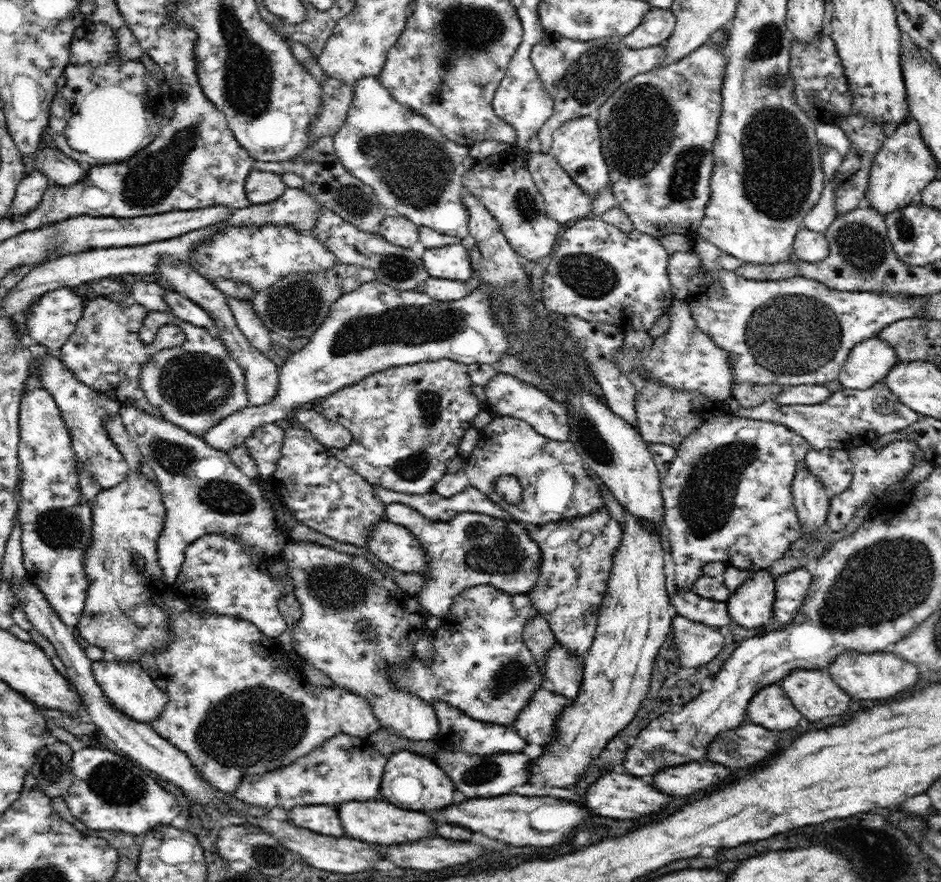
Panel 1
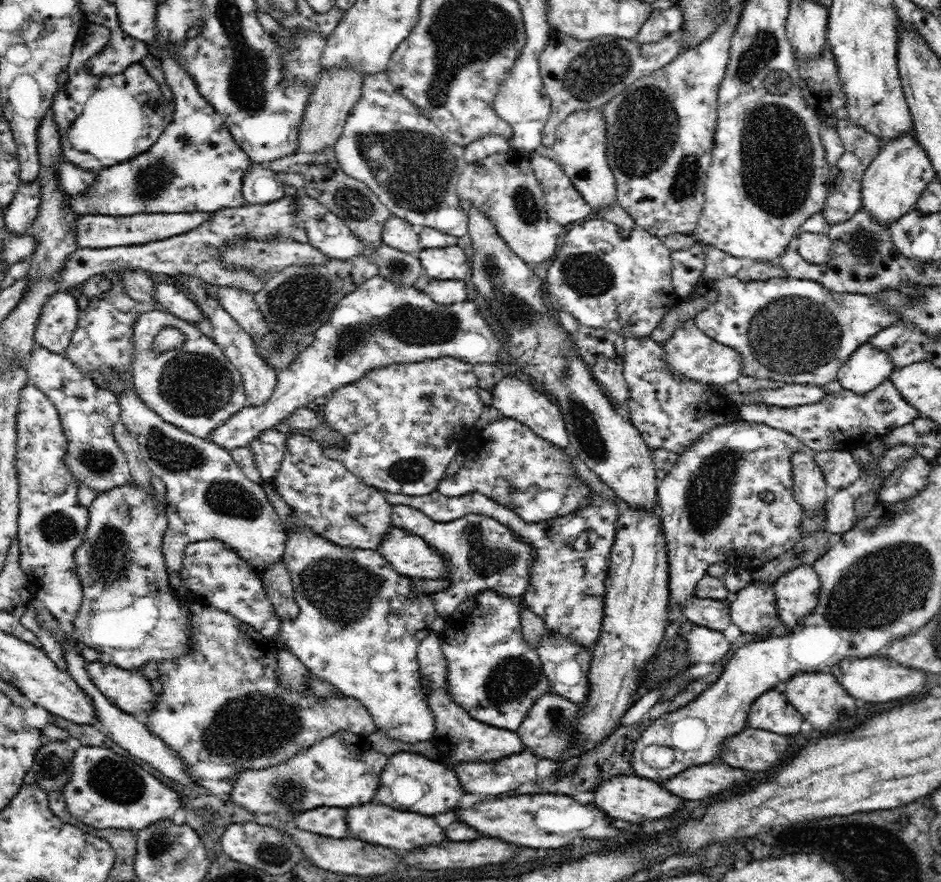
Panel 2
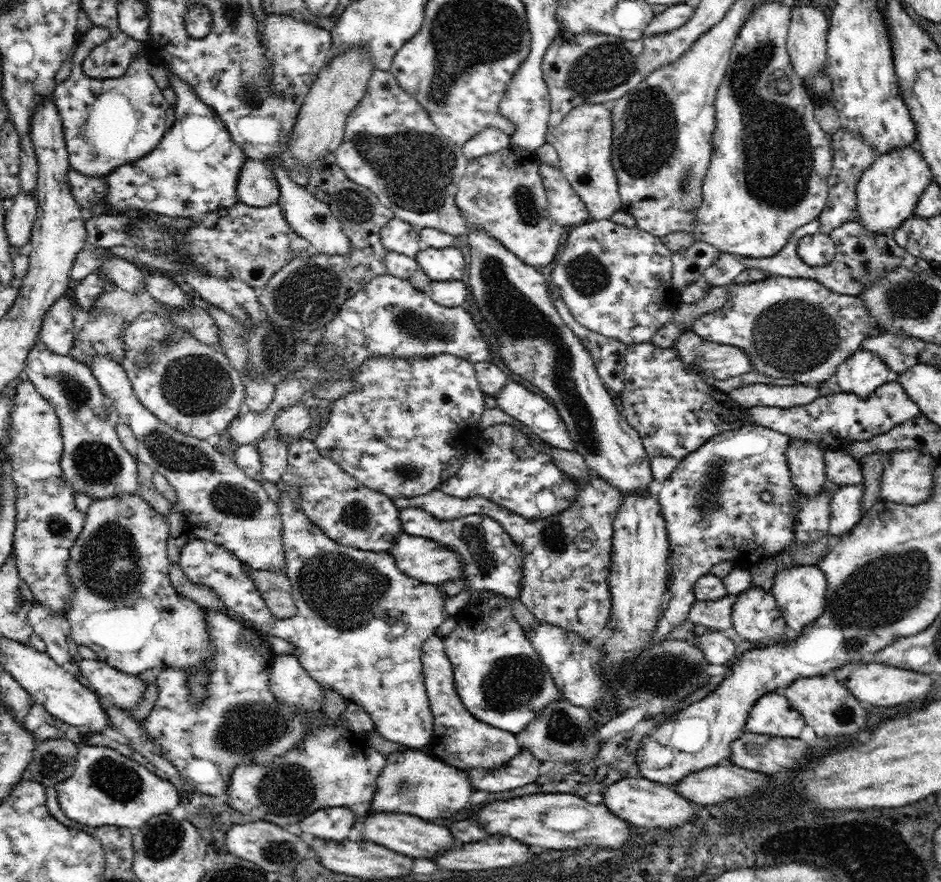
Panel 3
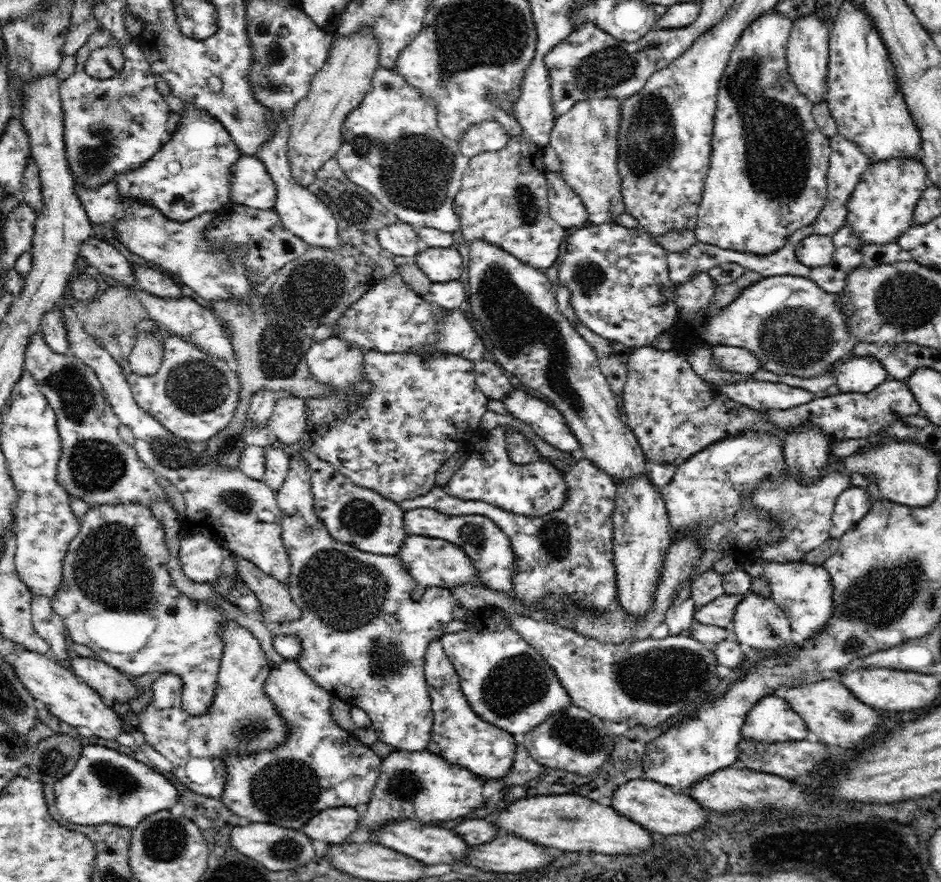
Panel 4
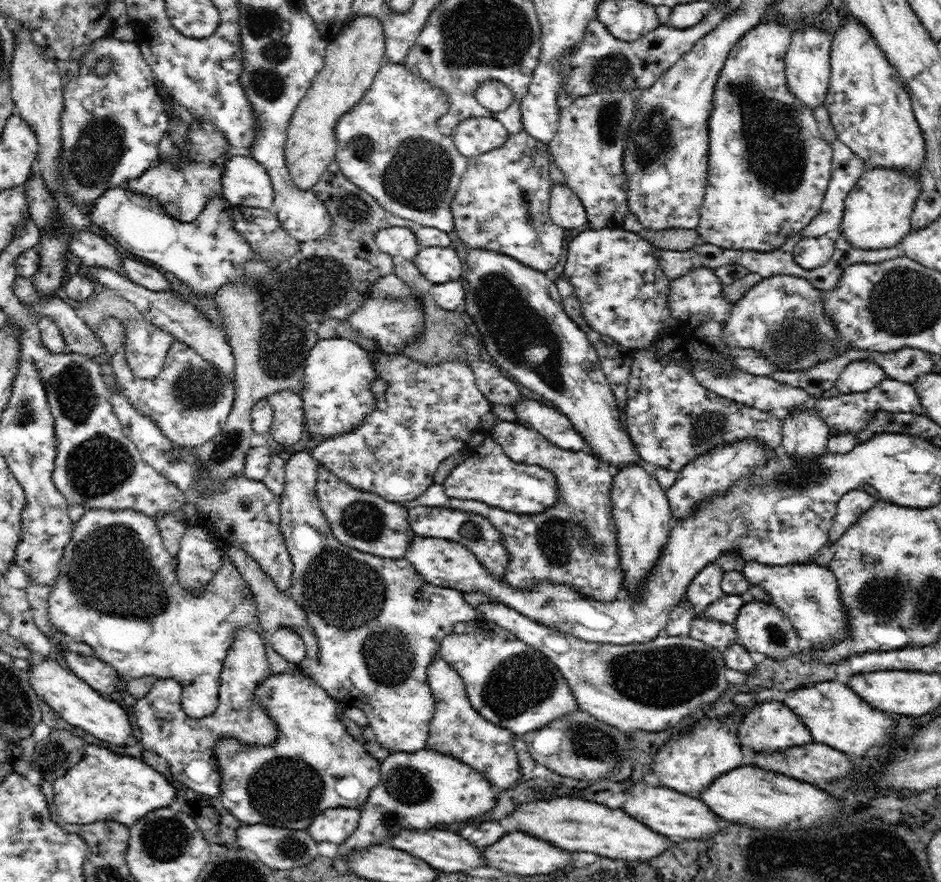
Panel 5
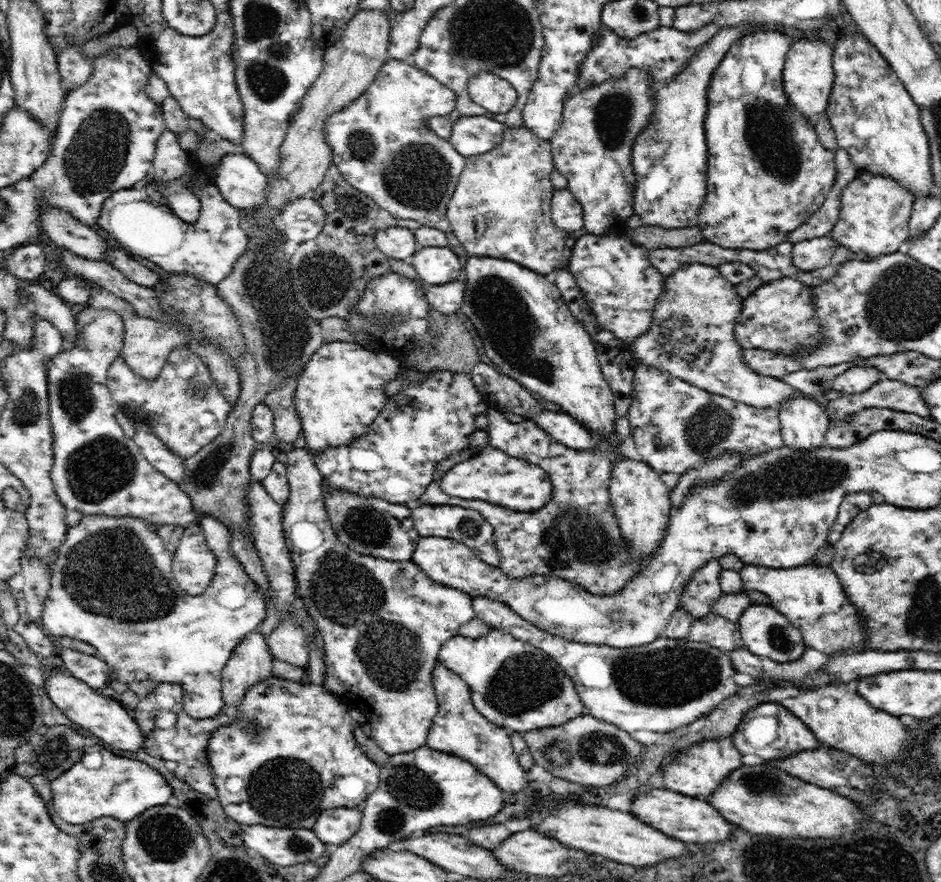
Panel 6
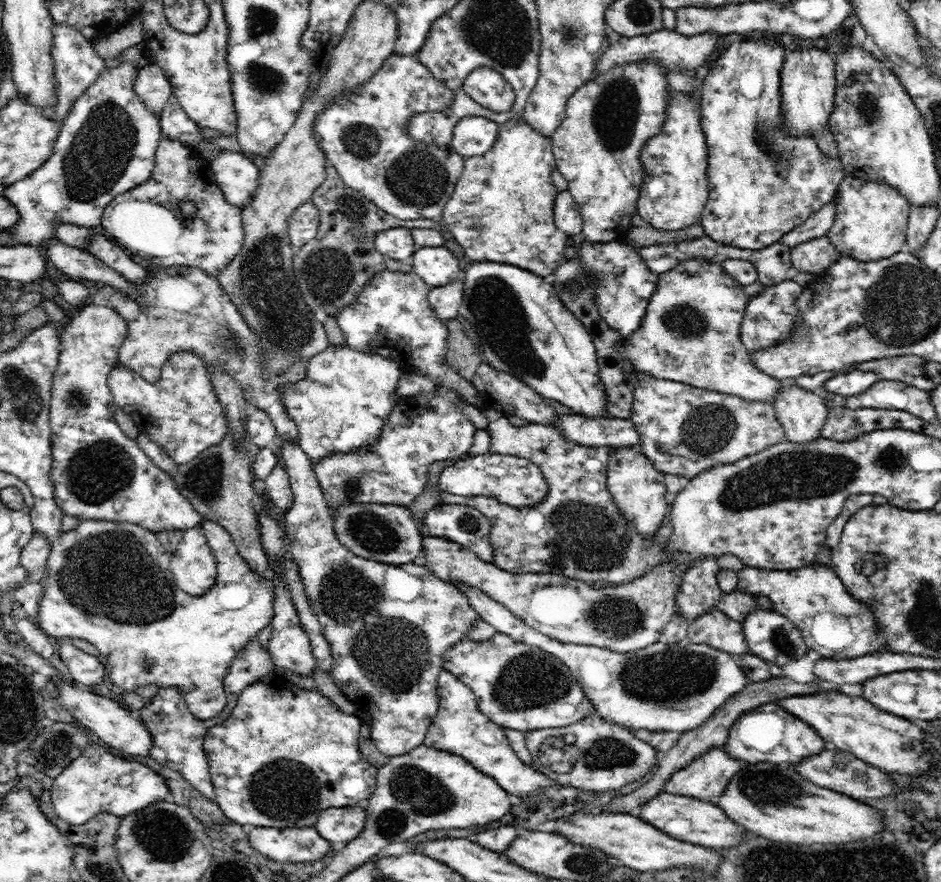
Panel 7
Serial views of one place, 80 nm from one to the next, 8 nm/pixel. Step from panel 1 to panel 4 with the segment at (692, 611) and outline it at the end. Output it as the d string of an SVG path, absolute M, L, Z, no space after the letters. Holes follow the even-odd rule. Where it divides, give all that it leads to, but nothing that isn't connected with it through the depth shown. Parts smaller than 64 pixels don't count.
M722 595L695 608L694 619L704 625L714 625L720 628L731 628L736 606L742 600L741 595Z

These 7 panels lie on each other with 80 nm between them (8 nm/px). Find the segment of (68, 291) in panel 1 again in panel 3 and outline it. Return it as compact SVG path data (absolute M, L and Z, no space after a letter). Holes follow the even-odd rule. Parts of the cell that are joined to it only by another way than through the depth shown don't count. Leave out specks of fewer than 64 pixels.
M72 294L65 296L60 296L52 306L46 311L44 320L41 324L41 329L38 334L38 339L42 341L48 347L48 349L53 350L55 353L60 353L61 355L68 355L74 345L74 338L76 330L74 329L74 317L72 317L72 308L75 306L75 300Z

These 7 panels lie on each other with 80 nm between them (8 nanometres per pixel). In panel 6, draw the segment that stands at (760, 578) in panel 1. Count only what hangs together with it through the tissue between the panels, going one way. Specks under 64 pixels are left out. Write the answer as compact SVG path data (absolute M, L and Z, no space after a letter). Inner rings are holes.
M751 603L737 623L743 646L757 657L768 656L774 662L792 662L798 660L807 649L802 633L772 605Z

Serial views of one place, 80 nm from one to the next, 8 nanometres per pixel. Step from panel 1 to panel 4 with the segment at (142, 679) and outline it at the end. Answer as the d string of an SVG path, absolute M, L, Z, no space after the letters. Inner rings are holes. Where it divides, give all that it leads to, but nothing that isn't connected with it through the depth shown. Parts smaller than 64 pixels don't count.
M72 656L67 664L80 680L100 693L105 705L112 707L114 700L130 703L138 696L132 678L95 656Z

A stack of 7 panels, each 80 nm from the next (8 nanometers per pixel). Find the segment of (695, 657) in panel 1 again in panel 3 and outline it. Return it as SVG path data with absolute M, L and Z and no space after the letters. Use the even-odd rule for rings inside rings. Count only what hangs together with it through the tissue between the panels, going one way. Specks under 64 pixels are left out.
M712 630L695 637L696 645L706 655L707 663L730 665L738 656L734 642L723 631Z

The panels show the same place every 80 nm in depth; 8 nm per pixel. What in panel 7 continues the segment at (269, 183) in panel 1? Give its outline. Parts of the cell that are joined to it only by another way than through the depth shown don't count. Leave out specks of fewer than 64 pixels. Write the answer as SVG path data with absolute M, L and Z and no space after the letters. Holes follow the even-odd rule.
M218 151L209 162L229 204L244 208L259 185L260 163L244 152Z

